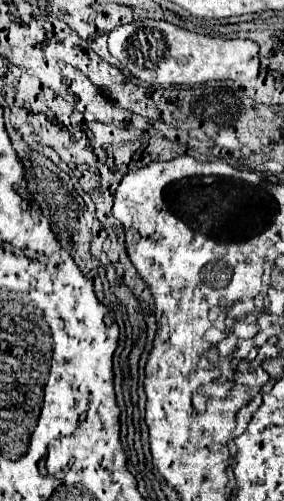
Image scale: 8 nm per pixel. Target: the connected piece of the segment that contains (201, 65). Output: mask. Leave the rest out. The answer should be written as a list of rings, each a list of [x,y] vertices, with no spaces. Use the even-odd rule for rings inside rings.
[[[143,18],[117,26],[109,34],[109,52],[139,80],[147,84],[199,84],[209,80],[247,82],[259,72],[259,46],[251,40],[211,38],[189,32],[167,20]]]

